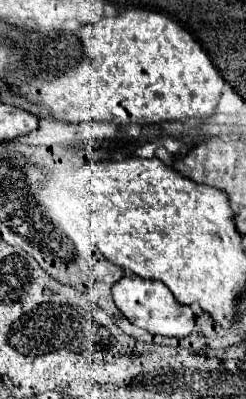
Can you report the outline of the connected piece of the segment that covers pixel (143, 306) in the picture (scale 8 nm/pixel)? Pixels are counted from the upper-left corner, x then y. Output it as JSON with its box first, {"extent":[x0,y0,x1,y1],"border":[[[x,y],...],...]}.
{"extent":[113,273,195,337],"border":[[[133,273],[123,275],[115,287],[113,287],[113,301],[119,307],[119,311],[137,327],[153,333],[153,335],[165,335],[165,337],[187,337],[191,335],[195,327],[195,313],[189,305],[179,303],[173,293],[161,283],[153,279],[141,279]]]}

